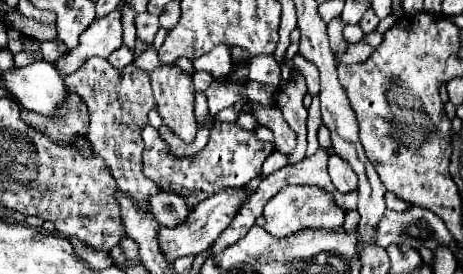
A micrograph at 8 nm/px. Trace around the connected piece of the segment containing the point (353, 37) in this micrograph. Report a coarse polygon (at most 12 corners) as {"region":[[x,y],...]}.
{"region":[[359,24],[346,25],[343,35],[348,43],[361,41]]}

